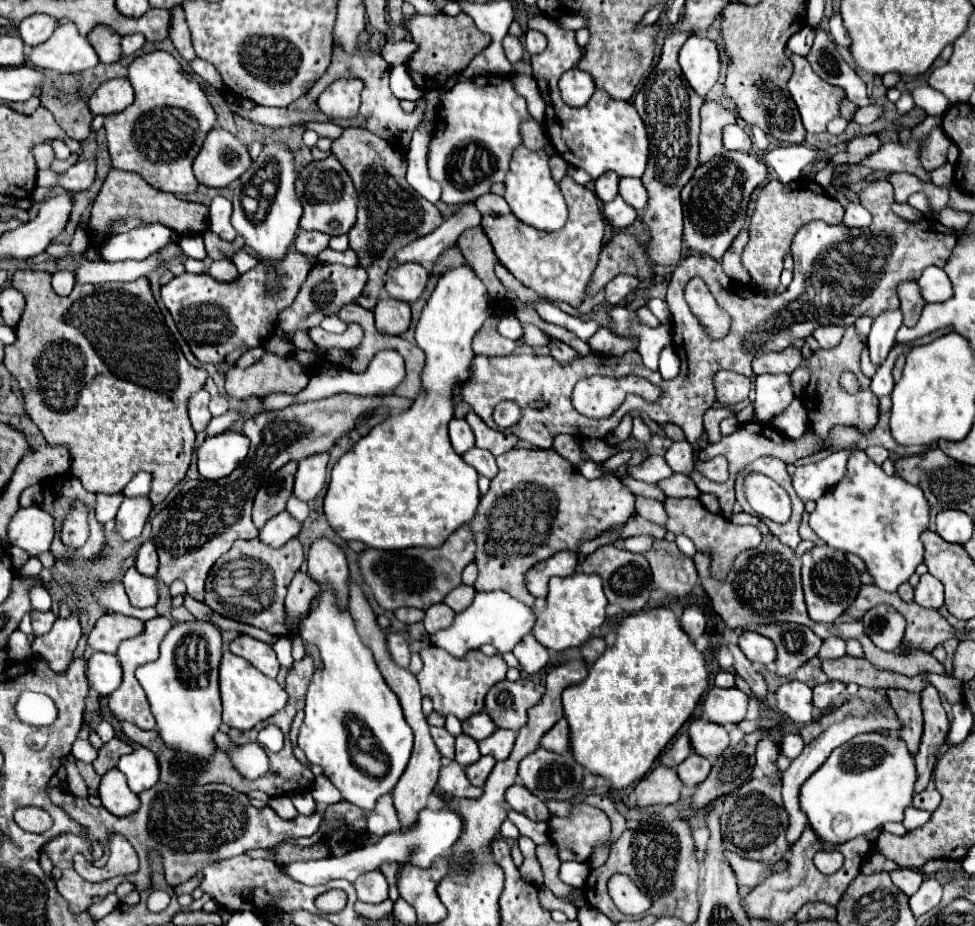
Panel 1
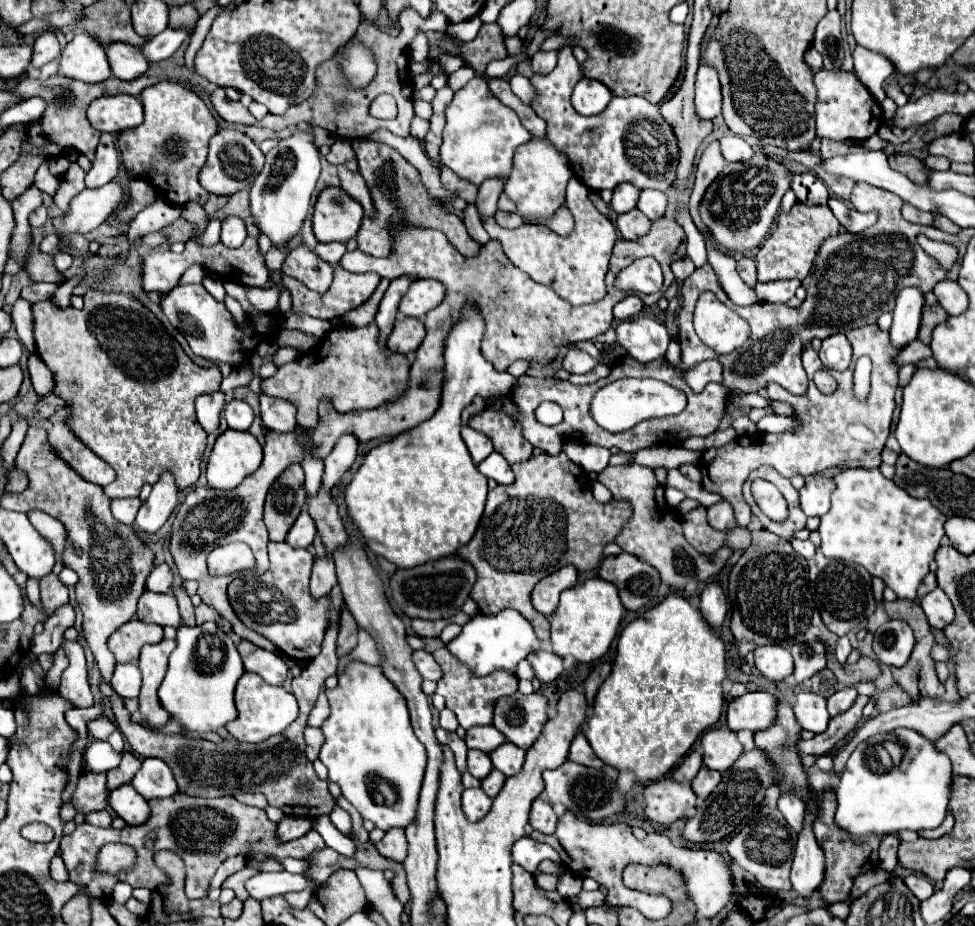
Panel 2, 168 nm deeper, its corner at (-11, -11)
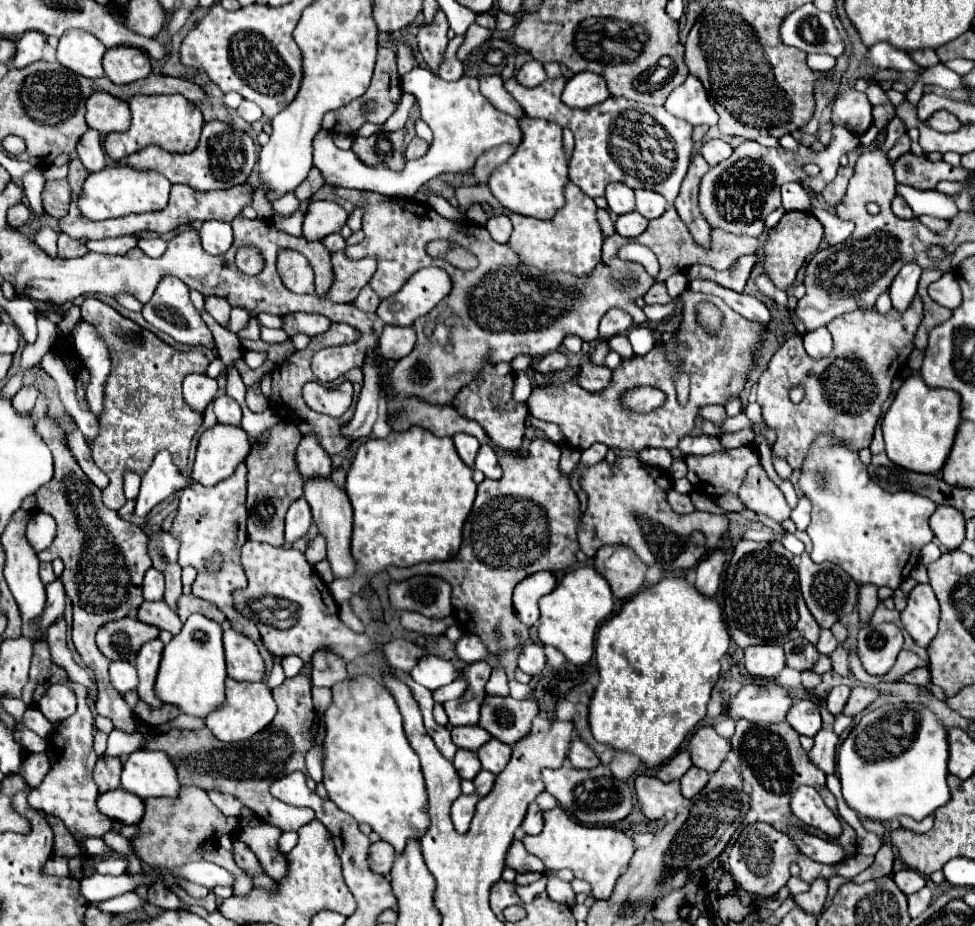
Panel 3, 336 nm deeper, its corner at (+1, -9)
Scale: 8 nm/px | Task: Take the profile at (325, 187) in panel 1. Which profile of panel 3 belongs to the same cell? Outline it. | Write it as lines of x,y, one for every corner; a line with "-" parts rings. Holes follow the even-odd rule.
327,200
311,202
303,222
303,238
307,240
323,240
325,236
339,232
347,222
347,212

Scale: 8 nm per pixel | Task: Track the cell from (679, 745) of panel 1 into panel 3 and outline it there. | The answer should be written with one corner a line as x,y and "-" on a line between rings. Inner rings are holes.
681,750
681,752
677,752
671,760
667,760
663,766
659,766
655,776
657,776
661,782
679,780
691,766
693,766
693,764
691,764
689,752
687,752
687,750

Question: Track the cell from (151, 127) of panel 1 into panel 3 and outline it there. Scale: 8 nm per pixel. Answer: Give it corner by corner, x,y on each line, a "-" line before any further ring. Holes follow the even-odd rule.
133,96
129,100
131,108
131,128
127,132
113,132
105,138
105,152
121,162
129,154
155,144
165,148
167,152
191,152
199,142
199,134
203,128
201,110
189,102
185,96

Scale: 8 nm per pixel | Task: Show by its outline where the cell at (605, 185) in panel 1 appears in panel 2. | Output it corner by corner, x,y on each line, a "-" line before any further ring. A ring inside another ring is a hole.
619,184
615,190
613,190
613,200
611,200
611,208
617,212
617,214
623,214
623,212
629,212
637,206
637,198
639,198
639,188
635,188
633,184

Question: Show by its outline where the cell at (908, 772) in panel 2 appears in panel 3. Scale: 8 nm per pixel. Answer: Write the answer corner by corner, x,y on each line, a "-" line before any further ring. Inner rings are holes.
893,702
867,712
837,754
843,798
859,816
891,822
899,816
923,820
949,802
947,726
921,702

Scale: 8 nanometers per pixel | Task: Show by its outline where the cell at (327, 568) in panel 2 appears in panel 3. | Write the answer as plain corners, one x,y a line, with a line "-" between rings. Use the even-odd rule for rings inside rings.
317,534
317,536
309,542
309,546
307,546
307,550
305,550
305,558
307,558
307,562
309,562
311,566
315,566
317,562
321,562
321,560
325,558
325,538
323,538
321,534

